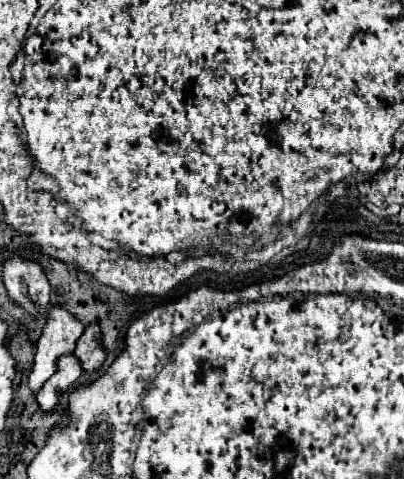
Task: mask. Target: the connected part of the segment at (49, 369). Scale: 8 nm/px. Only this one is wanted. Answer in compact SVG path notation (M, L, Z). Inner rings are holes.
M53 304L49 308L47 324L43 326L43 334L35 346L35 362L29 374L29 388L37 392L43 382L55 372L55 360L75 350L75 342L83 334L85 326L77 320L65 306Z

